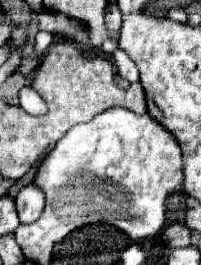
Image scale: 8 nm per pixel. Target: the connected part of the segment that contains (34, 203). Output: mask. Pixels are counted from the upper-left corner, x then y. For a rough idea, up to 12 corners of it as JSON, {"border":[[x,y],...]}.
{"border":[[34,183],[16,195],[20,223],[36,221],[44,191]]}

